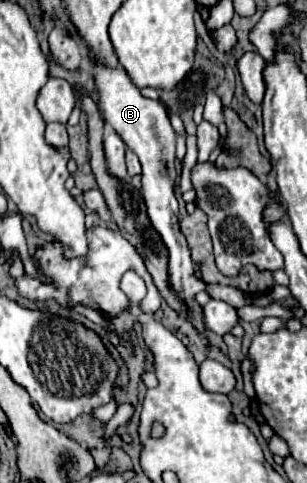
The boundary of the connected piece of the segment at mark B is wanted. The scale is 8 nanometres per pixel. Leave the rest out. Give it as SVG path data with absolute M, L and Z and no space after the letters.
M96 64L92 68L92 74L96 78L106 122L118 132L118 136L122 136L126 147L137 154L142 164L142 196L148 208L148 218L162 236L162 242L166 244L170 254L170 284L186 302L194 300L198 292L206 290L206 284L194 274L190 250L178 230L178 202L174 196L174 180L178 176L175 165L176 132L170 126L166 110L158 102L144 98L122 66L112 70L108 66Z

